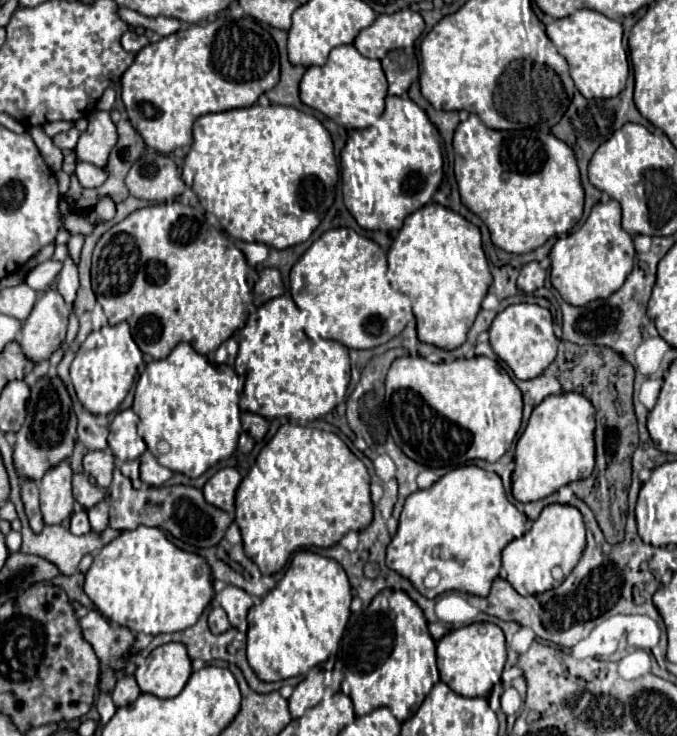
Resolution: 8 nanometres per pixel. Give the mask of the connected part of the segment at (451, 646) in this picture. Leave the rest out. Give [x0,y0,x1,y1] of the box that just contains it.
[436,623,506,697]

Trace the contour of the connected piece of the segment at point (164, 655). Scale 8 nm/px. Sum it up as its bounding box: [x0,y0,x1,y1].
[134,643,190,699]

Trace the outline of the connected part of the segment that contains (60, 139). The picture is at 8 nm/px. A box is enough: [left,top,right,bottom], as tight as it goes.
[52,127,80,149]

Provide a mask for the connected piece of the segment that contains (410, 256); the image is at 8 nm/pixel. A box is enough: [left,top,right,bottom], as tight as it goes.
[386,203,492,349]

